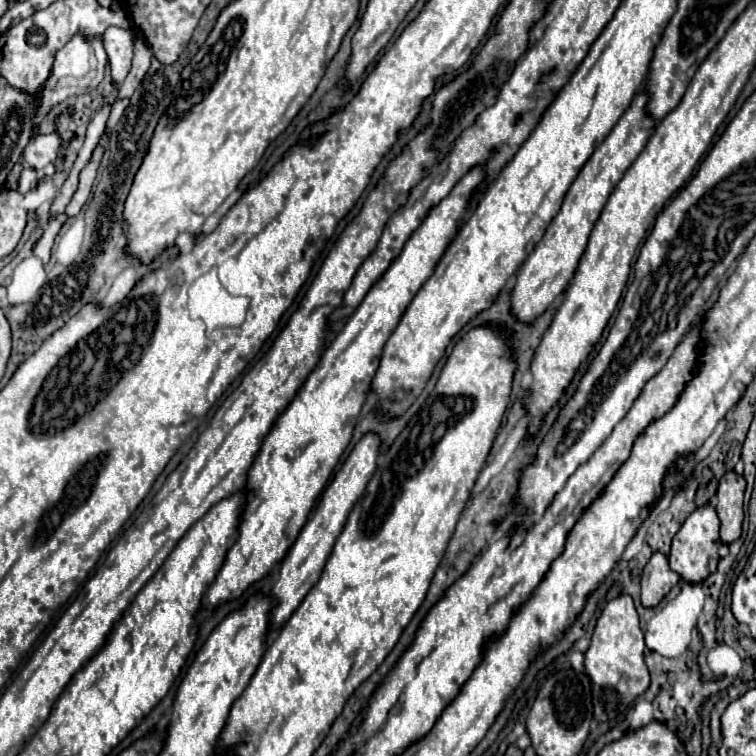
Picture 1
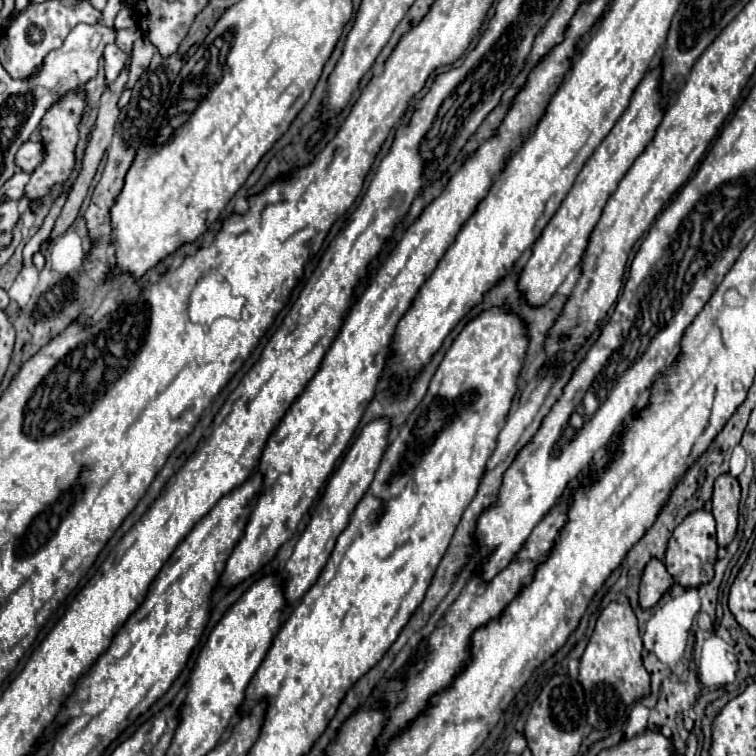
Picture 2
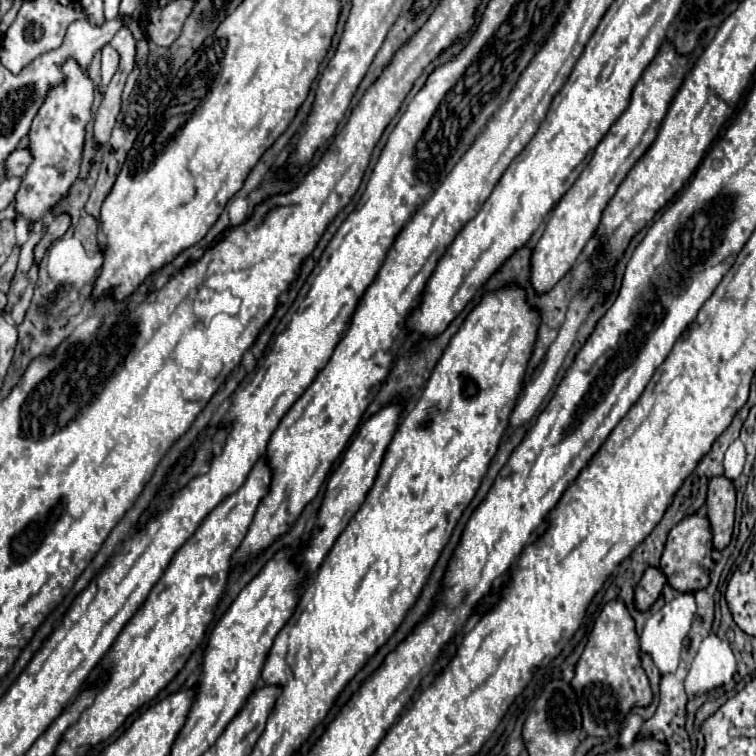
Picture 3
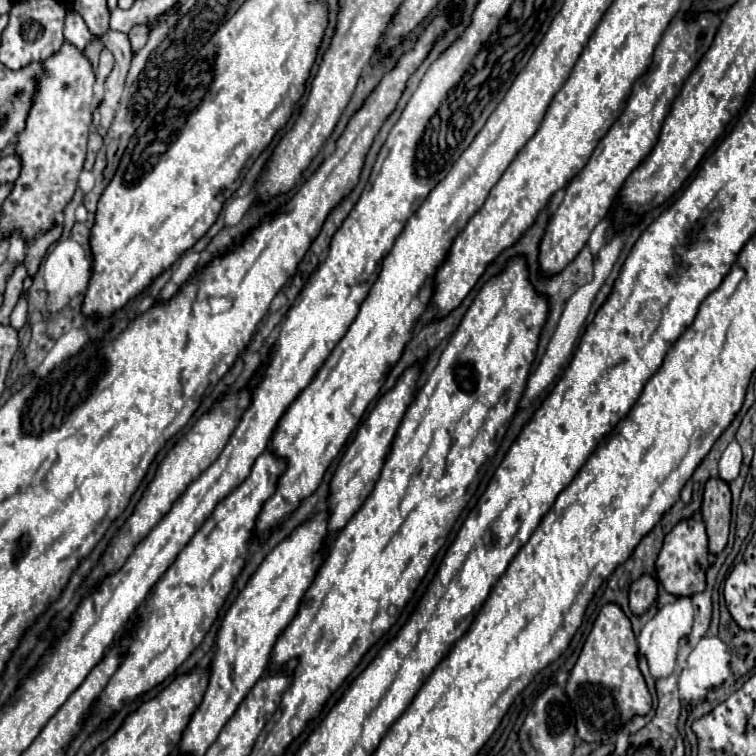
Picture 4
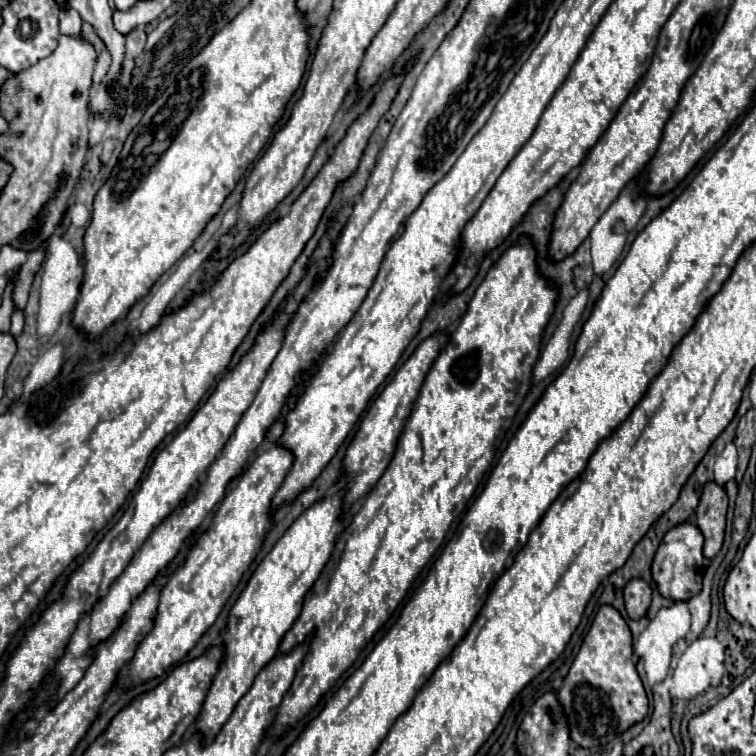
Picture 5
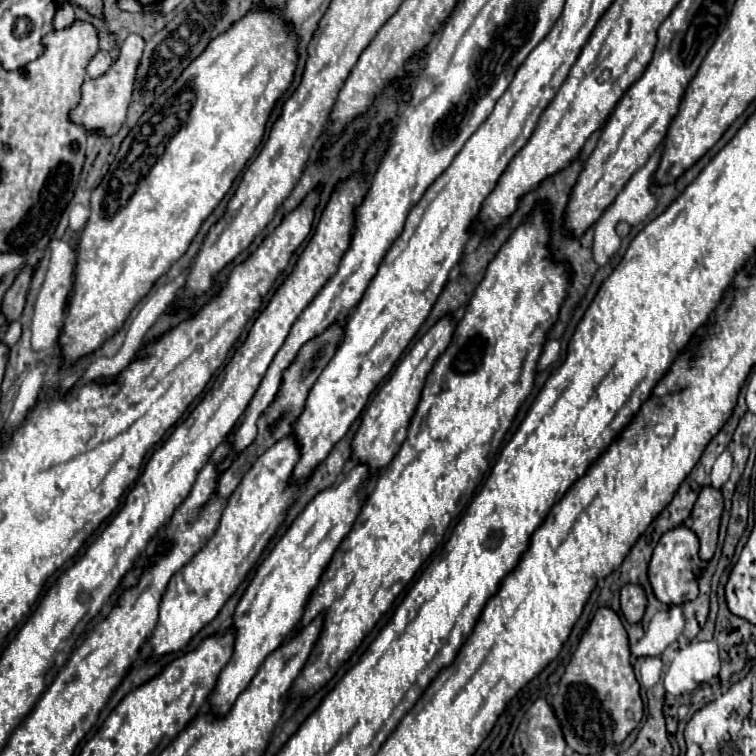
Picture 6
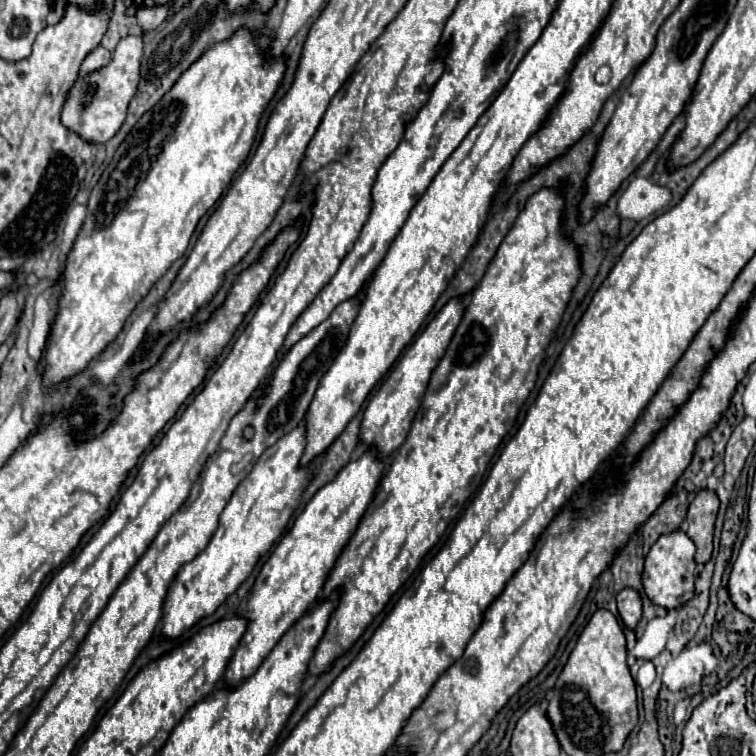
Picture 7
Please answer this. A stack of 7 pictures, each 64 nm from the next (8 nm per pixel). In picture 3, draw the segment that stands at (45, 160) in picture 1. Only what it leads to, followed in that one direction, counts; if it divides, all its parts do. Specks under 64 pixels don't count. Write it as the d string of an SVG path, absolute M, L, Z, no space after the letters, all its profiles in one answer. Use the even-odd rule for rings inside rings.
M28 146L14 150L14 154L6 160L8 176L24 176L30 164L32 164L32 152L28 150Z

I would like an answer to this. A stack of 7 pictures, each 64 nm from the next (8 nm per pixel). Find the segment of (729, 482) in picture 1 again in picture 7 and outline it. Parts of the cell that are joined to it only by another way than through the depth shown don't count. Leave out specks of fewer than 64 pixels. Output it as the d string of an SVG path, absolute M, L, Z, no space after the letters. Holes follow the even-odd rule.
M700 490L688 508L688 536L696 544L696 562L706 564L712 556L712 540L714 540L714 522L720 508L720 500L714 490Z

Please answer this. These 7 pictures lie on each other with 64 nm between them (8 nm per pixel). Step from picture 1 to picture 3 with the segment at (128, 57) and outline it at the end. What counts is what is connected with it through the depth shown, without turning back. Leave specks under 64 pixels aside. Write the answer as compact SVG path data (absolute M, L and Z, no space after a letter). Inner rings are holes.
M112 46L102 48L102 88L108 86L112 80L112 74L116 74L116 66L120 64L120 54L112 50Z

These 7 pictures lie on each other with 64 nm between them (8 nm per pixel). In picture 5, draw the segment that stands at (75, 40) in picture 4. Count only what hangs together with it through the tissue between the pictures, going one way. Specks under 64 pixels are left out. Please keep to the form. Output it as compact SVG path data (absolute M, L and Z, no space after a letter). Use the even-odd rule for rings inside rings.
M70 6L60 12L60 32L68 34L68 36L80 36L82 34L82 18Z

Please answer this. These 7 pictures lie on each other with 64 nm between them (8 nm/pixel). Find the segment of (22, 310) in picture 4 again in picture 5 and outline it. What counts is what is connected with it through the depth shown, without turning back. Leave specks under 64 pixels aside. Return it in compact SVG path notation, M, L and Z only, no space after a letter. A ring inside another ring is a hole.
M14 310L11 316L10 333L17 338L22 334L25 324L25 318L22 310Z

